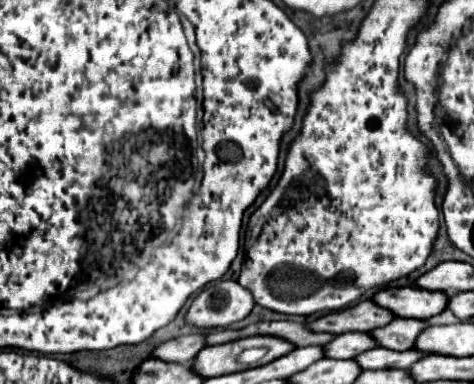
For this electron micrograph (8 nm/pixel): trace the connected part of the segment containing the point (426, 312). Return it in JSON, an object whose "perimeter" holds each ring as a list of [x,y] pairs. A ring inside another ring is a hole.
{"perimeter":[[[403,286],[403,288],[385,288],[371,298],[377,306],[393,312],[397,318],[415,318],[429,320],[447,306],[447,296],[443,292],[429,292],[423,288]]]}

